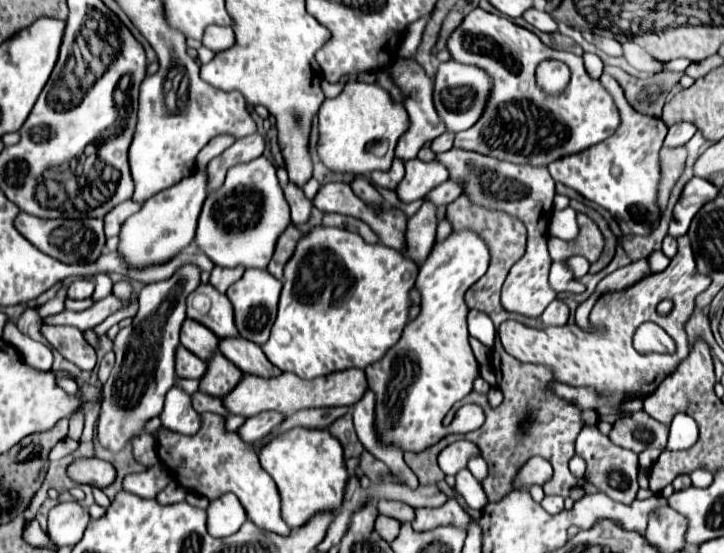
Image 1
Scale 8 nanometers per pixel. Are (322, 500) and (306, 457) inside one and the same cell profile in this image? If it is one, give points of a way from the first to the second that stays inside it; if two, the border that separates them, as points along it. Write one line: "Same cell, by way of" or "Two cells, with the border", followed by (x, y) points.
Same cell, by way of (315, 499)

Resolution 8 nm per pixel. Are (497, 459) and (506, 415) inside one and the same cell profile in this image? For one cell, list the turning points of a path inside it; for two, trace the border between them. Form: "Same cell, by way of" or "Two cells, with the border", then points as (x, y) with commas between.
Same cell, by way of (501, 443)

